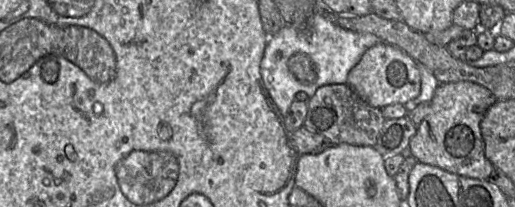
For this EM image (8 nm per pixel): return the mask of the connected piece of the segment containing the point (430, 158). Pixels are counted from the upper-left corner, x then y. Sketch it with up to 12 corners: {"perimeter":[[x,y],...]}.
{"perimeter":[[439,83],[408,150],[417,162],[488,180],[480,123],[497,98]]}

